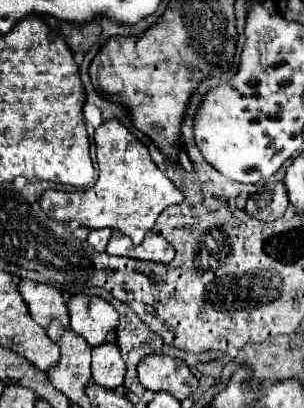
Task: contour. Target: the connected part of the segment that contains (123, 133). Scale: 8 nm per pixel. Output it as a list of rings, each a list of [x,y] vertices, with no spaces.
[[[108,119],[104,121],[96,131],[94,131],[94,141],[96,141],[96,157],[98,157],[98,165],[100,165],[100,179],[90,187],[84,189],[82,195],[66,195],[64,191],[56,191],[56,189],[48,189],[42,195],[40,207],[42,211],[56,219],[56,221],[78,221],[82,227],[88,229],[114,229],[120,231],[128,237],[132,237],[134,245],[140,245],[144,235],[154,227],[154,221],[158,219],[158,215],[170,207],[170,205],[178,205],[184,201],[182,191],[178,191],[178,187],[174,187],[174,183],[154,165],[154,161],[150,161],[150,153],[146,149],[146,145],[142,145],[118,119]]]

